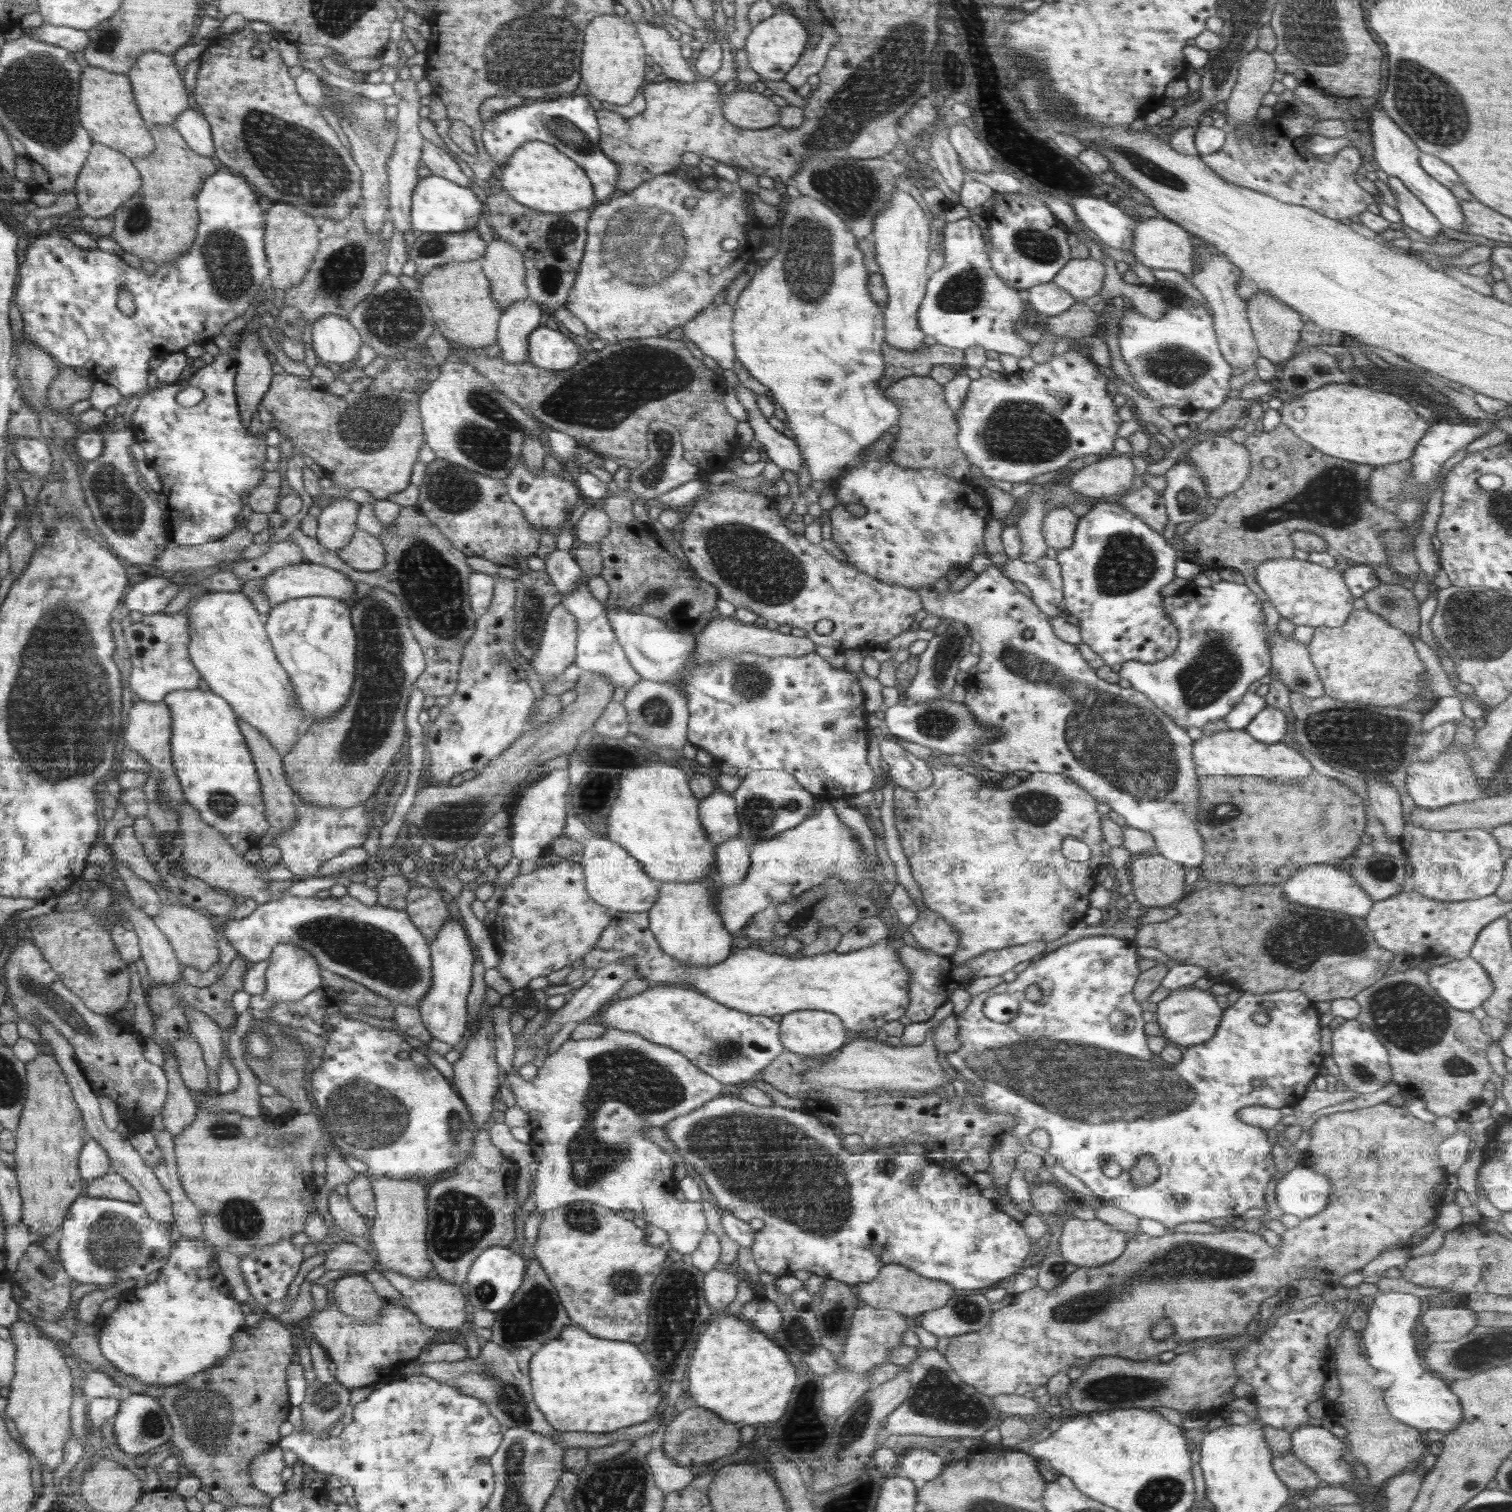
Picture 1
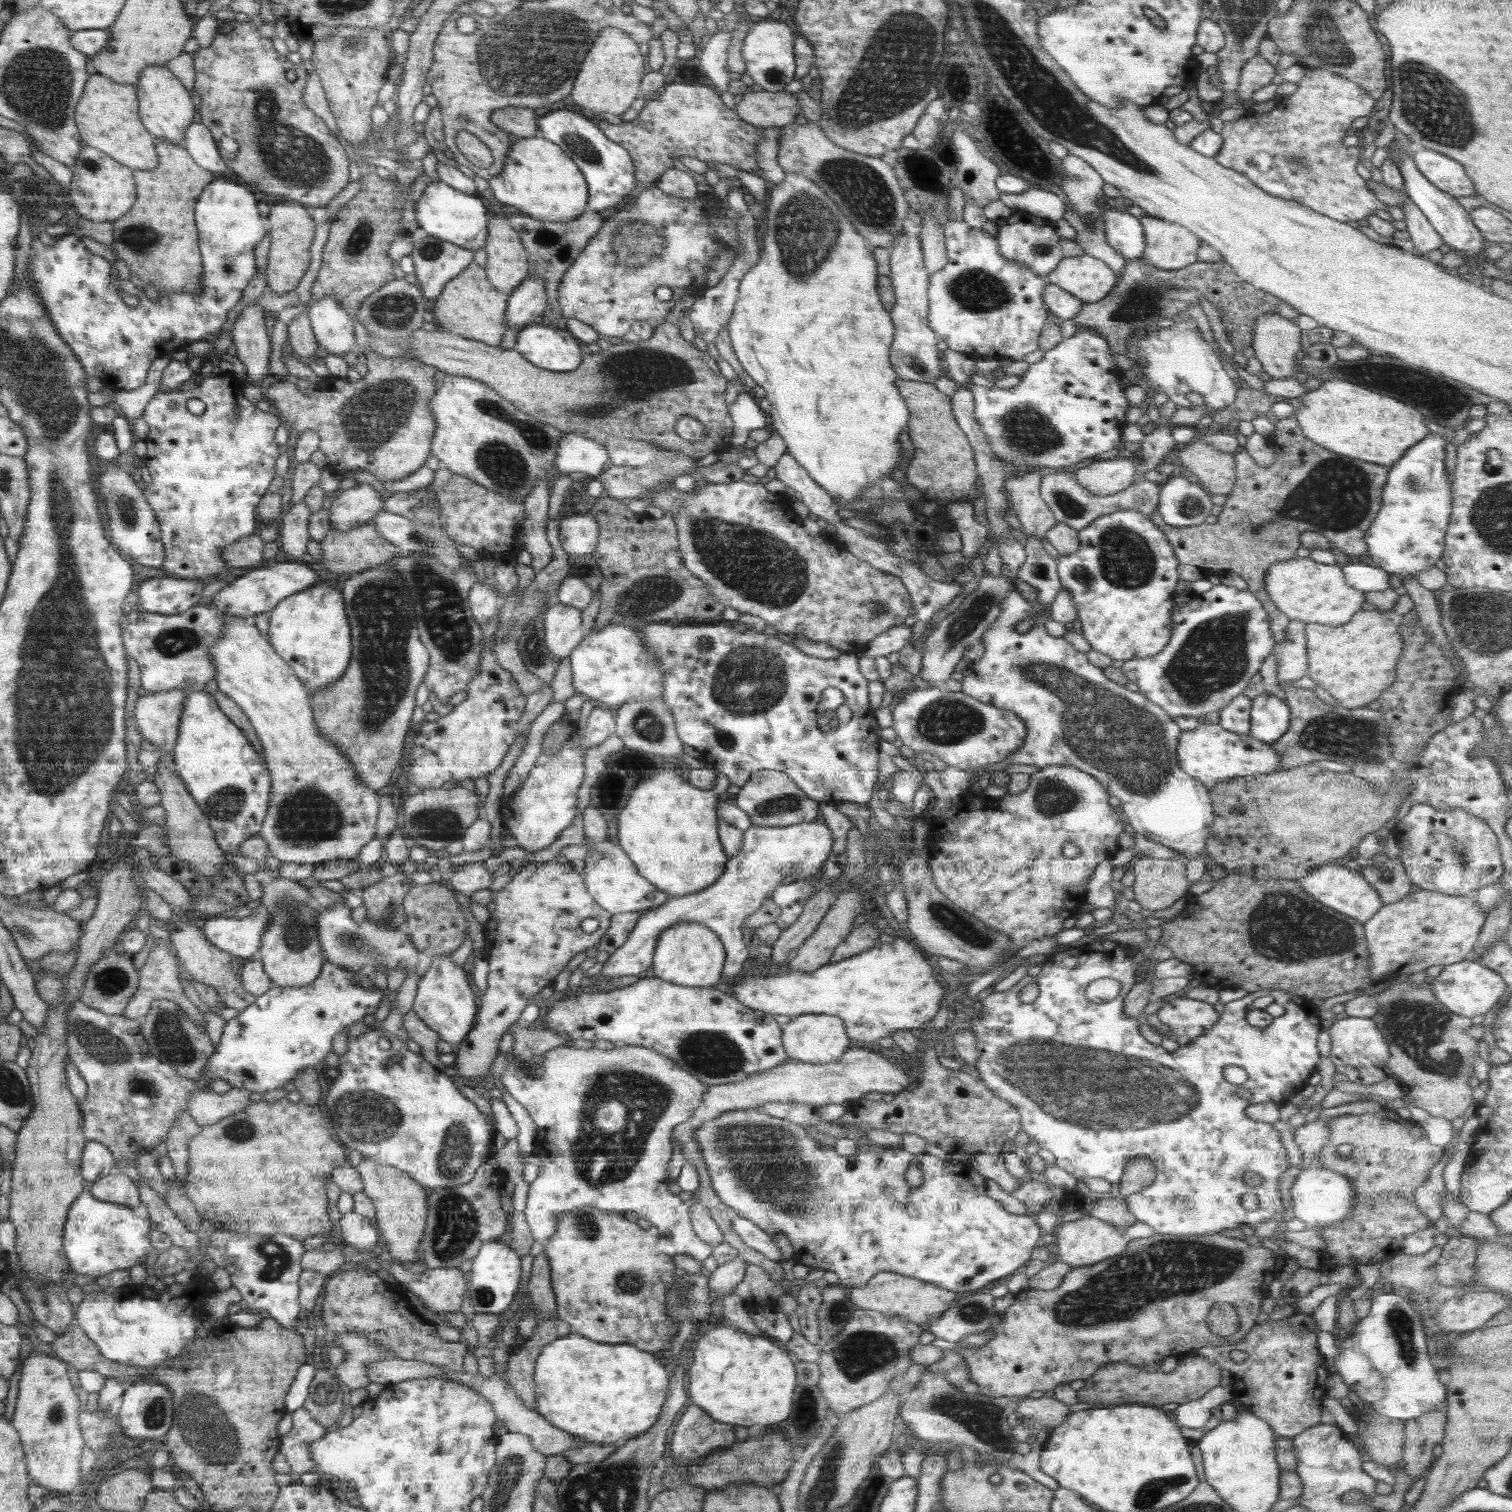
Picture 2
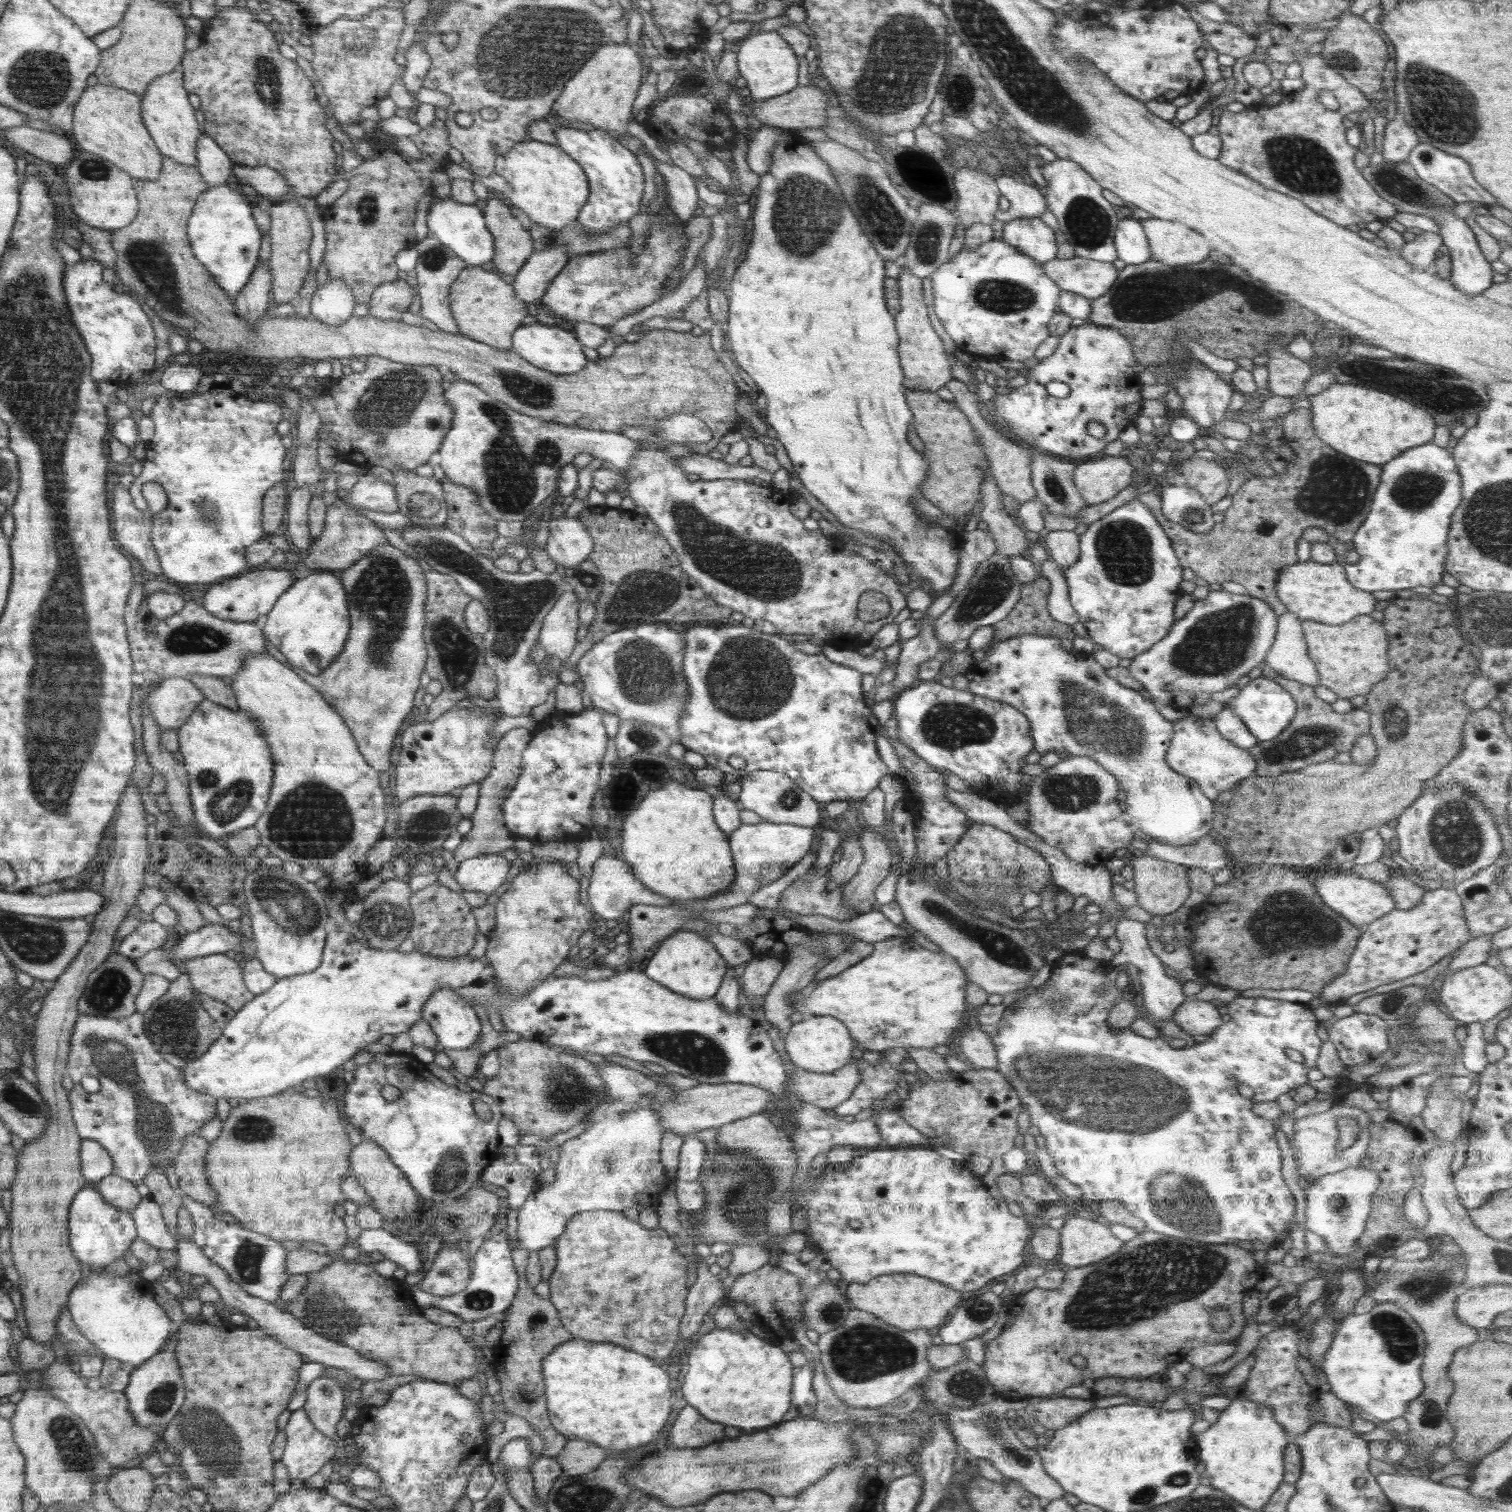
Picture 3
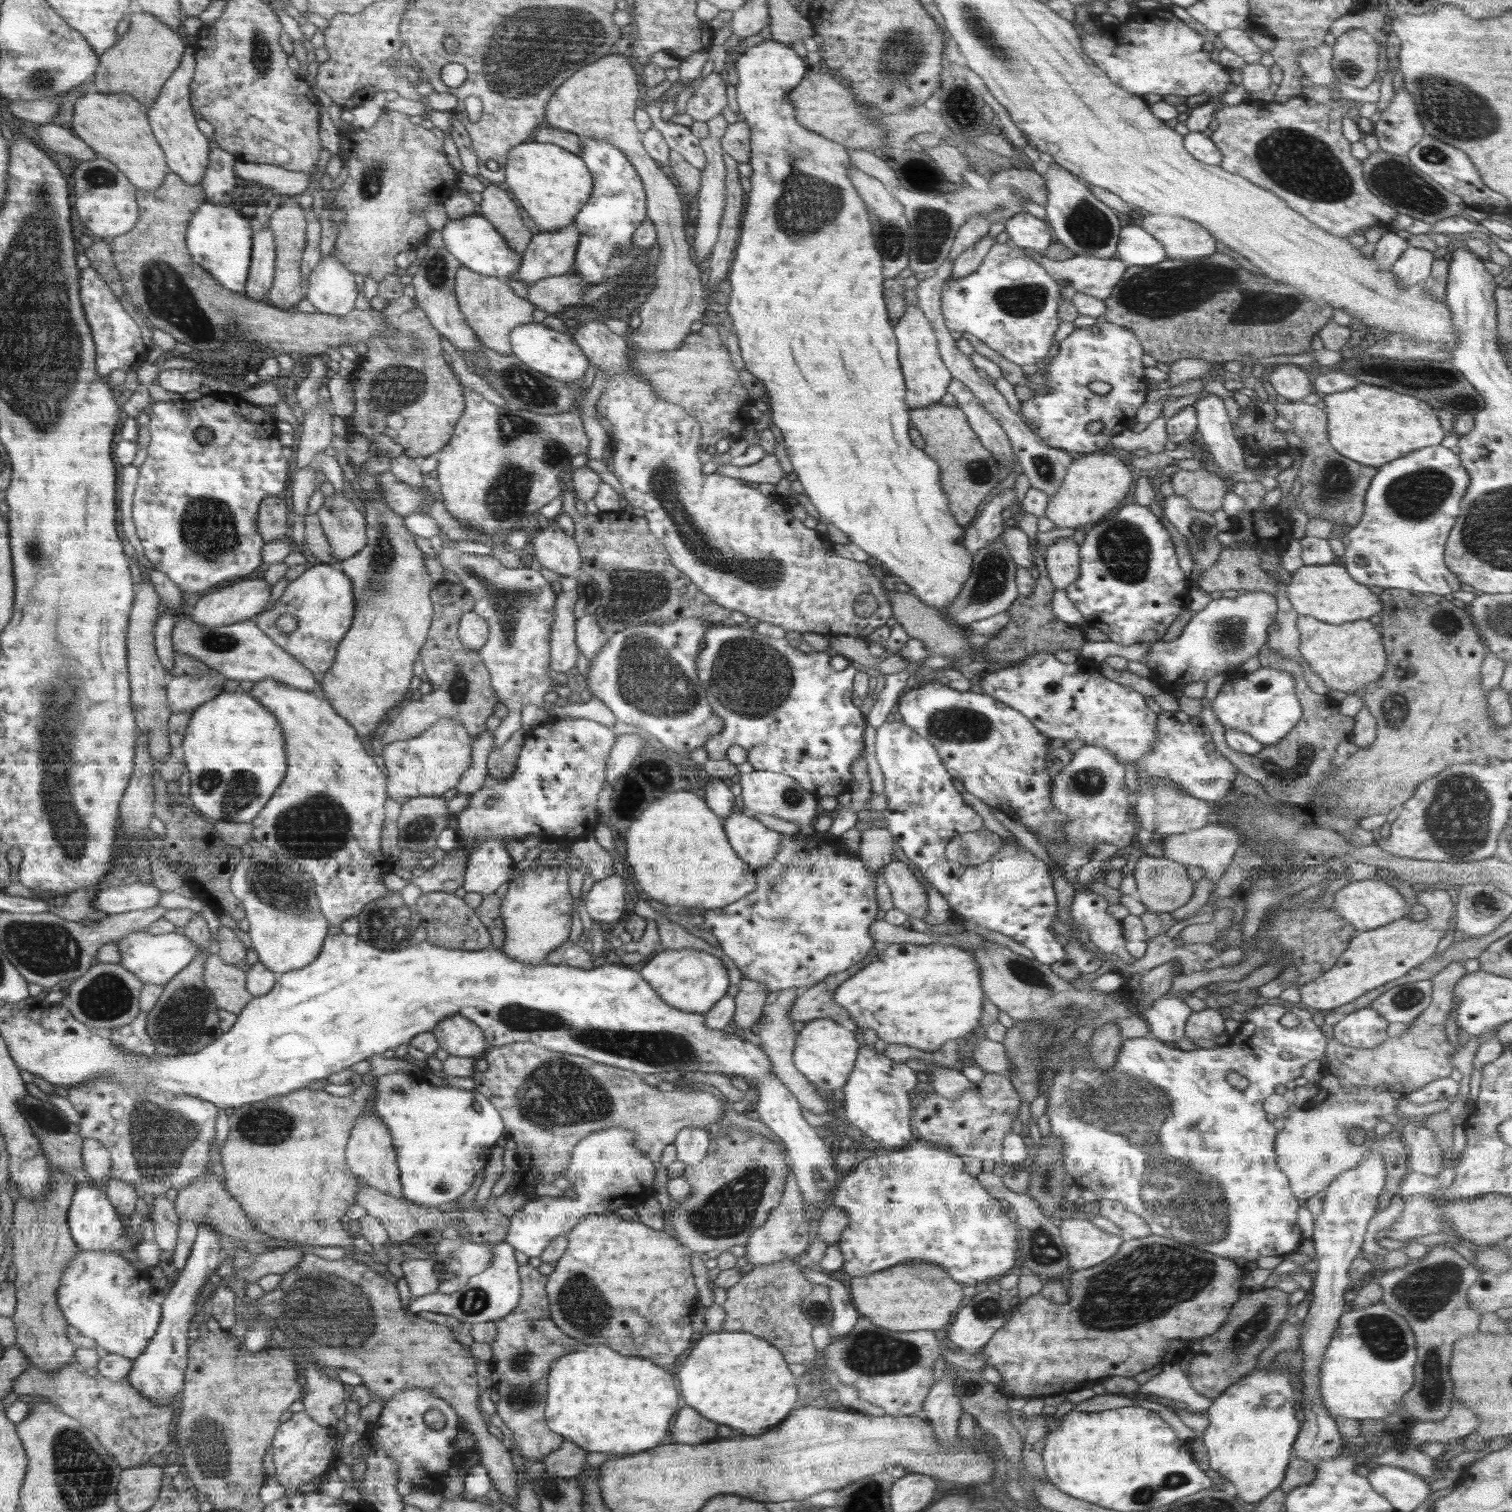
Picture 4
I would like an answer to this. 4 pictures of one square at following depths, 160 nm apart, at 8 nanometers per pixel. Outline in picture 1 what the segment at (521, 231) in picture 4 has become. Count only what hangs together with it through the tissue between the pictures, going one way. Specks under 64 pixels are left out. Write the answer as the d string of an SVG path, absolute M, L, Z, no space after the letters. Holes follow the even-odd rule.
M495 237L487 245L480 262L491 282L492 299L496 300L501 310L530 297L523 252L518 251L512 243Z

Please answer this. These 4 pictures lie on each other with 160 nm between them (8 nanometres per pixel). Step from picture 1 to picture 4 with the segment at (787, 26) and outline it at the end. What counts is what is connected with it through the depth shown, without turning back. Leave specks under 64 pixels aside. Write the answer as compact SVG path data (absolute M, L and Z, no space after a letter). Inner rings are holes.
M774 39L765 40L747 48L734 59L733 64L736 66L739 78L735 86L739 112L744 114L744 120L751 130L749 163L752 174L749 176L751 191L746 195L746 207L741 220L739 240L727 275L732 289L730 303L724 308L724 312L732 318L727 328L733 328L738 337L738 346L745 369L766 386L772 408L771 425L779 428L783 438L782 444L792 463L793 471L797 474L797 479L804 487L803 492L809 497L822 518L842 530L850 542L854 542L870 557L880 560L884 566L884 572L892 572L893 580L910 586L910 593L917 596L926 606L935 609L947 607L959 595L963 584L968 580L972 572L973 556L963 545L965 531L948 511L948 498L940 488L939 464L923 449L914 446L909 435L910 408L905 401L906 387L898 360L899 346L893 333L893 324L890 322L883 294L885 278L882 273L882 258L874 246L872 226L870 226L865 204L860 200L859 194L847 177L847 168L852 165L849 154L841 144L824 138L812 129L807 130L796 122L795 108L788 94L800 84L810 68L806 59L800 57L791 46Z

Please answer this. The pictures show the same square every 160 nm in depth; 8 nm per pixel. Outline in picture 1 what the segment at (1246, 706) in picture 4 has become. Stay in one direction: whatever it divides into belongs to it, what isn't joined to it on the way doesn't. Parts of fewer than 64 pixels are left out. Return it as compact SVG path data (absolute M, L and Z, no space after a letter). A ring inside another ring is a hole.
M1269 705L1260 711L1245 729L1254 740L1275 744L1283 742L1287 734L1287 719L1283 712Z

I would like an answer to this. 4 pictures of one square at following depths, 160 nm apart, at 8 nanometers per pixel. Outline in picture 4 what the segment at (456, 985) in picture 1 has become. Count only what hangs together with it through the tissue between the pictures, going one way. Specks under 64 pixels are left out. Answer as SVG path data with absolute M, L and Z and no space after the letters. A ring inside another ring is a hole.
M455 1015L445 1018L431 1031L438 1041L441 1055L478 1059L490 1048L482 1036L480 1026L465 1016Z

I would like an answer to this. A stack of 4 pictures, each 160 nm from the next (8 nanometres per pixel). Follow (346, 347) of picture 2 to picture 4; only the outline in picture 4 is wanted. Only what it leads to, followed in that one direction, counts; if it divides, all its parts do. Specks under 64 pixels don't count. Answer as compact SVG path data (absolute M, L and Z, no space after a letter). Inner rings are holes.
M334 254L320 258L308 278L306 300L316 307L318 313L344 316L354 310L356 298L358 290L354 284L354 274L350 274Z

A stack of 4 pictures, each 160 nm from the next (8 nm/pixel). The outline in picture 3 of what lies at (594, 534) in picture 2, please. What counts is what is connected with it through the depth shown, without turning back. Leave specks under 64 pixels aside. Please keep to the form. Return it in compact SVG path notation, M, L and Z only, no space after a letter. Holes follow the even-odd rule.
M576 517L550 519L548 528L550 535L545 549L558 565L570 568L588 559L594 541Z

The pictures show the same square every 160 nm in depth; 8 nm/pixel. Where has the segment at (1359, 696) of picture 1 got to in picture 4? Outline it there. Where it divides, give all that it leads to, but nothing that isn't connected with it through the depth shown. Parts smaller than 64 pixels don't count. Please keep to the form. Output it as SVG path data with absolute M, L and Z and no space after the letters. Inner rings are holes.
M1299 615L1297 629L1303 659L1320 675L1330 691L1353 693L1383 675L1387 654L1381 632L1371 621L1357 620L1333 625L1312 616Z

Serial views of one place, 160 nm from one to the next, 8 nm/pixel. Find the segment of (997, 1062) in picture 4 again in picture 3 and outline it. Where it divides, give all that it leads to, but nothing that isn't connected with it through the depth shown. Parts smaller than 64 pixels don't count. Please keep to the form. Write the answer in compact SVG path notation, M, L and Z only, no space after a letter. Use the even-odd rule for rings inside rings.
M982 1029L966 1031L959 1039L960 1052L968 1058L969 1064L980 1069L994 1069L997 1063L996 1049L992 1044L991 1037Z

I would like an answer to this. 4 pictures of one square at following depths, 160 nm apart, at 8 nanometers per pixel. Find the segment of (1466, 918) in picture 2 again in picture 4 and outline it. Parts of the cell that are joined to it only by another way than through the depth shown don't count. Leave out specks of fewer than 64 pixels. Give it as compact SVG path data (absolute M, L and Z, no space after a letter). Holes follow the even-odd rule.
M1429 888L1420 893L1412 893L1412 896L1428 909L1428 916L1423 921L1402 917L1377 929L1357 932L1330 970L1316 978L1316 981L1298 989L1301 1002L1320 1011L1338 1008L1408 974L1410 970L1432 958L1438 942L1448 932L1447 927L1455 910L1454 902L1447 891L1441 889Z

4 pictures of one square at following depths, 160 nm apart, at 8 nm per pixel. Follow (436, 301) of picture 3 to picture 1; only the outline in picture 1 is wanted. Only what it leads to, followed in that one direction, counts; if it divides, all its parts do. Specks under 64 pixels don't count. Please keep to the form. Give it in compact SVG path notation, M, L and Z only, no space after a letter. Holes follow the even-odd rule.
M476 228L458 233L423 233L412 244L408 259L416 264L420 277L454 261L481 260L486 248Z

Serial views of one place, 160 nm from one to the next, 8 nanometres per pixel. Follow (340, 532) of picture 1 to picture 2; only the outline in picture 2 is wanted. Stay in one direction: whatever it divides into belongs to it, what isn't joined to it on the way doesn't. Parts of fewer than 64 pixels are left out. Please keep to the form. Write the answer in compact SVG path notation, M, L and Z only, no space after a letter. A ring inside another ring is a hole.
M366 483L358 484L356 487L337 493L332 496L327 504L329 508L329 524L331 528L348 532L352 528L371 522L377 512L384 511L385 499L372 486Z

